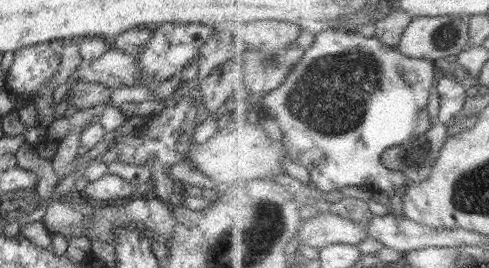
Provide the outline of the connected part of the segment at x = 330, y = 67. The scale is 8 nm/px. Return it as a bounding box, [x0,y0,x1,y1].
[263,27,436,198]

